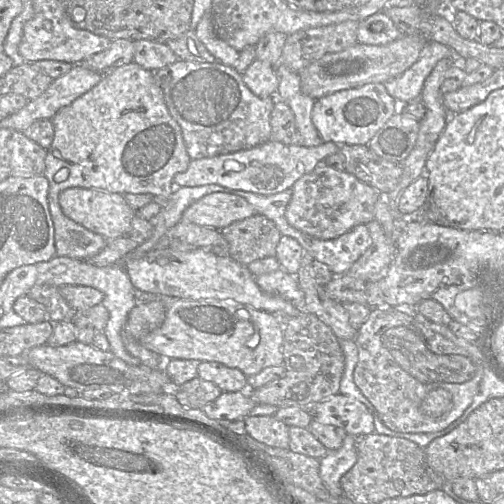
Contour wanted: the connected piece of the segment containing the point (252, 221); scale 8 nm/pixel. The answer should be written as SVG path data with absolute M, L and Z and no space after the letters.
M255 214L220 230L227 243L227 254L247 266L266 257L275 257L281 234L274 222Z

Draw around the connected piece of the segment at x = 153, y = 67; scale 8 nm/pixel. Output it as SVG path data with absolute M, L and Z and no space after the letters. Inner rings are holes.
M136 40L134 46L133 61L150 71L157 71L178 60L178 56L165 42Z

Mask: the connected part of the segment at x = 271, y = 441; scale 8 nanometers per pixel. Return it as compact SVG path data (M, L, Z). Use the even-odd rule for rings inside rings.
M247 416L245 427L247 434L259 442L277 448L289 448L289 426L275 416Z

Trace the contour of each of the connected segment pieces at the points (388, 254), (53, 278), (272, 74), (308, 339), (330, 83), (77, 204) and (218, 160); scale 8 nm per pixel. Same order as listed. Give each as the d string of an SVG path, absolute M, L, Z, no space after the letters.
M376 219L366 226L371 236L371 244L346 274L365 282L375 282L386 274L395 254L395 245Z
M55 255L48 261L23 265L23 268L26 269L26 277L23 277L24 295L27 295L28 291L36 285L53 285L55 287L79 285L93 287L101 291L103 293L101 304L103 304L109 312L107 324L102 331L109 341L109 351L129 365L141 365L141 361L126 350L123 341L123 327L126 323L129 311L138 300L141 300L141 295L135 290L121 264L96 266L88 260Z
M254 59L242 76L243 82L255 95L261 98L276 97L279 78L270 63Z
M302 310L296 316L284 320L283 356L285 374L258 389L250 389L250 396L256 404L273 406L297 406L309 409L327 397L339 392L344 372L345 358L340 340L316 315Z
M403 35L387 45L365 45L357 43L341 52L327 54L299 74L302 91L318 100L333 93L359 88L370 83L385 83L410 68L420 56L426 41L416 35Z
M67 188L59 195L59 205L68 218L107 240L125 236L132 218L137 215L122 194L96 188Z
M269 140L237 152L191 159L187 169L174 176L173 184L174 187L218 184L229 189L273 195L292 188L298 179L312 172L319 164L325 164L324 160L339 150L340 145L333 142L323 142L316 147L305 147Z

